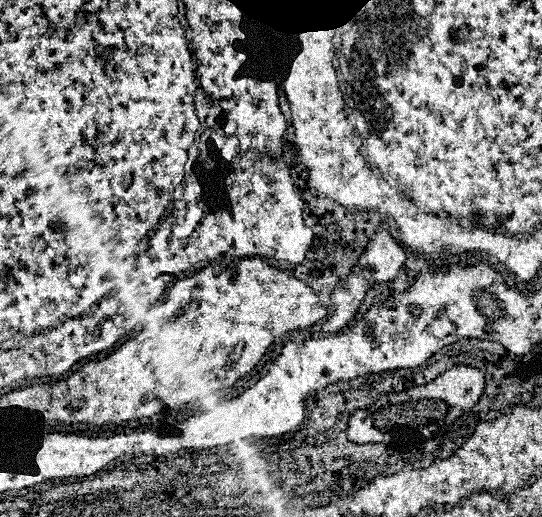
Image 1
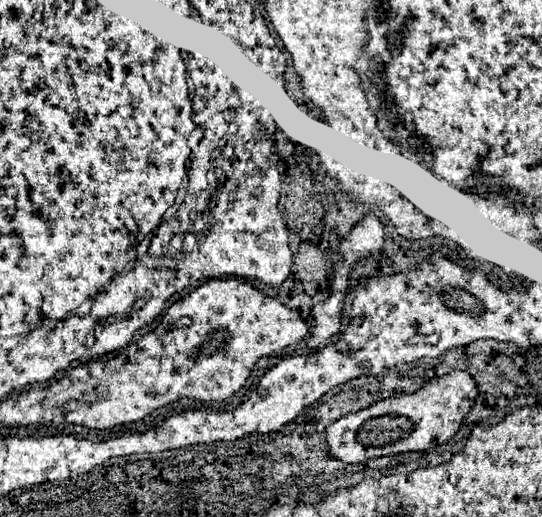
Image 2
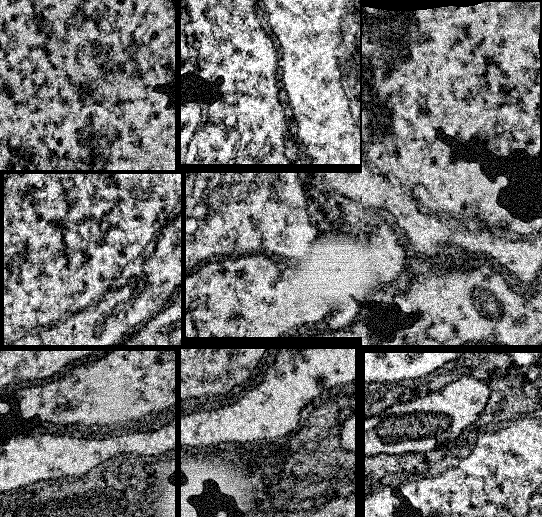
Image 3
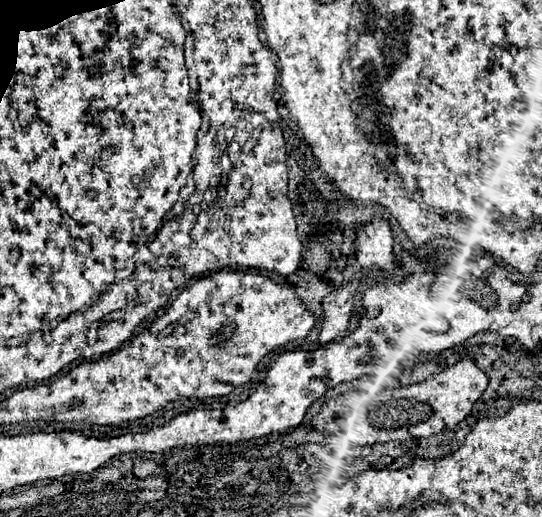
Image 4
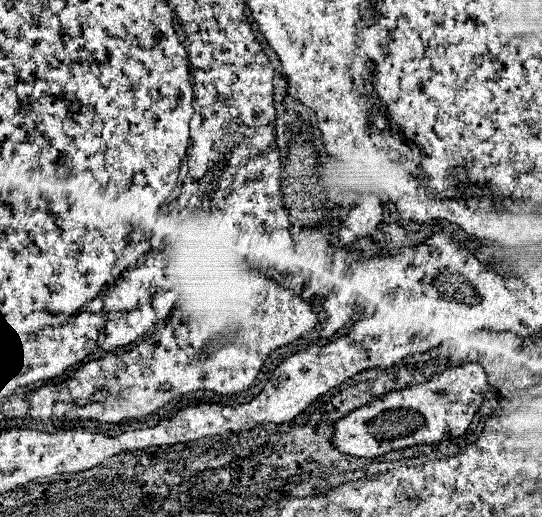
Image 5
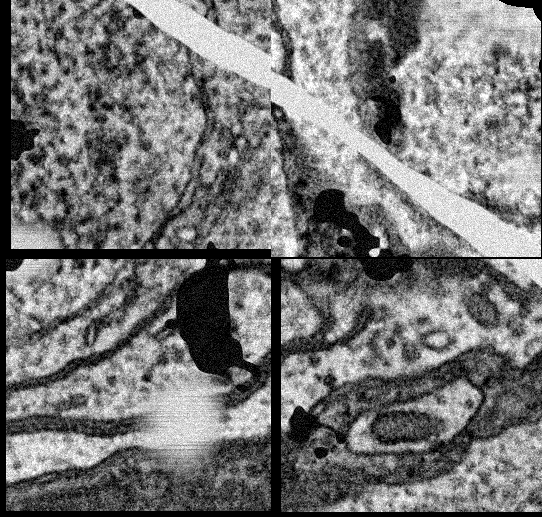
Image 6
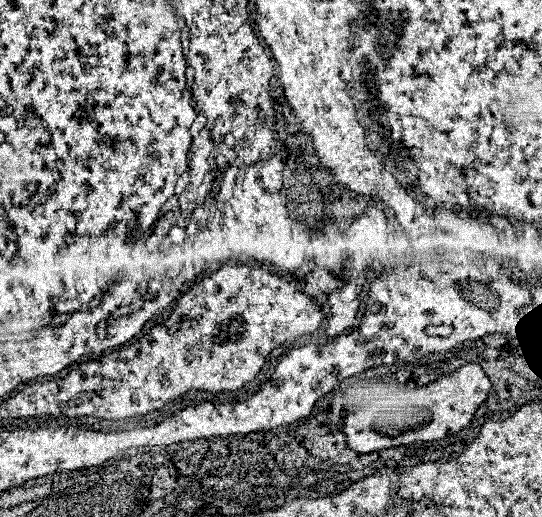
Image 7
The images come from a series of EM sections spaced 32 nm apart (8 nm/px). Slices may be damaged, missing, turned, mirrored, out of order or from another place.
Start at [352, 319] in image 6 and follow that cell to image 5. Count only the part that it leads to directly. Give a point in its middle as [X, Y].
[337, 316]

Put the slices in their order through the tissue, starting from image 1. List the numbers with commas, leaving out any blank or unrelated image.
1, 3, 6, 4, 7, 2, 5

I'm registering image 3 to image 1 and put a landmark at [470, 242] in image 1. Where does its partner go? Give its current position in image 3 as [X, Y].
[472, 246]

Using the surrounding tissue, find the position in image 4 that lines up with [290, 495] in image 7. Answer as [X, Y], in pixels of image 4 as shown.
[281, 500]

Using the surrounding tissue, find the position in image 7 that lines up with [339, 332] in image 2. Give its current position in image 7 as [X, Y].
[353, 321]

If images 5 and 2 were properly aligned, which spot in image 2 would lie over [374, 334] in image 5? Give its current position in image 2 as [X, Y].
[360, 342]

